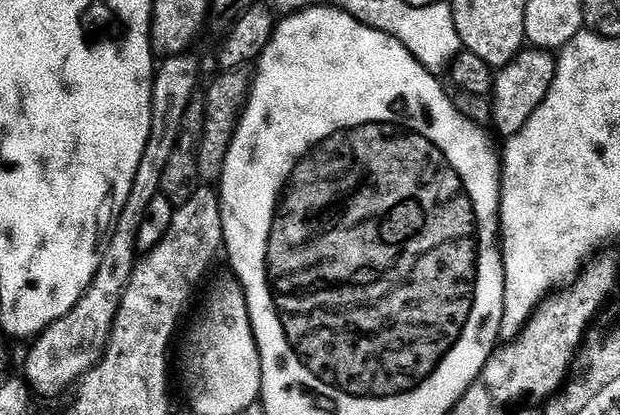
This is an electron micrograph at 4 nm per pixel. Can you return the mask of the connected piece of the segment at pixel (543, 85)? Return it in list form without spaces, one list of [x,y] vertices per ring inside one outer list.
[[[527,47],[516,54],[504,69],[494,74],[495,93],[491,97],[491,119],[496,134],[499,132],[503,137],[518,138],[529,123],[533,111],[537,111],[545,95],[549,95],[549,87],[553,87],[556,64],[557,57],[554,52]]]

